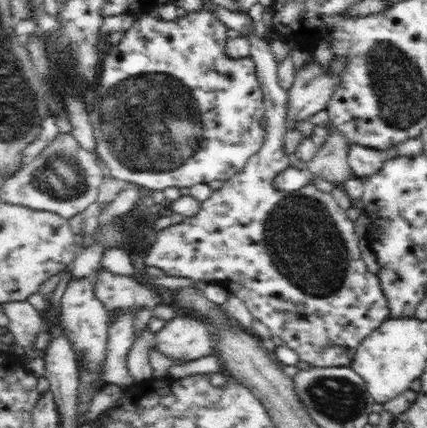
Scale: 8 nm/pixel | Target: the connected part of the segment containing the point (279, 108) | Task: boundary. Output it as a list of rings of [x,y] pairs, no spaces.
[[[254,33],[246,38],[251,43],[250,58],[256,65],[257,78],[264,94],[263,126],[266,138],[258,153],[246,162],[240,172],[224,181],[221,188],[213,190],[209,198],[201,202],[198,214],[154,234],[155,243],[147,252],[145,265],[161,268],[168,276],[227,284],[231,295],[244,302],[253,318],[267,326],[273,336],[284,340],[301,360],[320,368],[348,367],[360,341],[390,317],[389,303],[380,286],[380,279],[366,269],[358,246],[360,237],[354,231],[354,224],[336,203],[332,193],[316,189],[312,182],[292,193],[273,187],[274,177],[291,167],[290,155],[284,149],[288,132],[288,91],[280,87],[278,64],[271,53],[268,38],[258,38]]]

